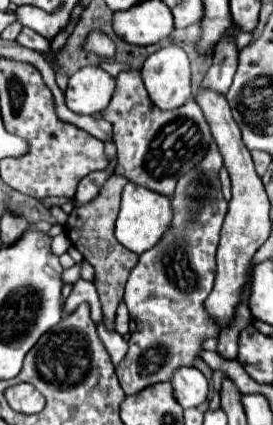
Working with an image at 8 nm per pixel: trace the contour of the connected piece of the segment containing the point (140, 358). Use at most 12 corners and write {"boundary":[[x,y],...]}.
{"boundary":[[221,155],[177,181],[171,229],[123,299],[125,395],[171,381],[221,325],[205,309],[227,213]]}

